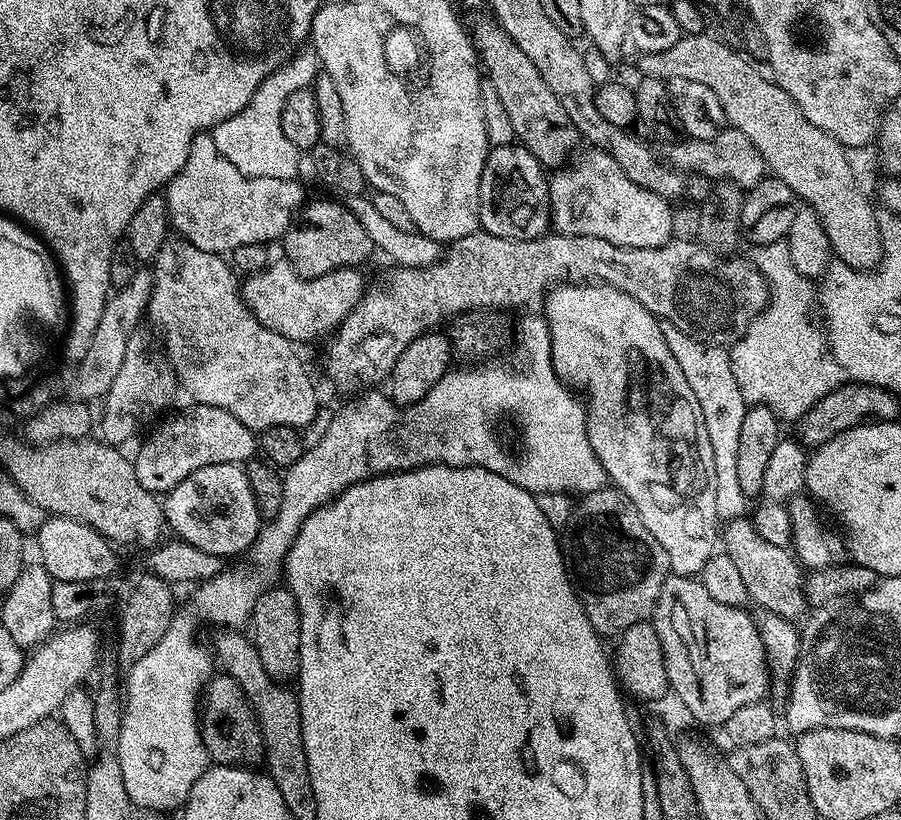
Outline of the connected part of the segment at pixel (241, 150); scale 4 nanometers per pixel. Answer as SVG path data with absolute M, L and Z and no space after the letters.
M304 46L293 52L281 68L274 70L274 74L267 76L258 90L254 90L254 96L242 110L211 129L214 146L218 146L220 153L234 162L242 174L293 179L300 168L302 152L294 146L294 142L290 142L290 138L286 138L286 134L282 134L282 106L294 90L309 87L320 71L320 60L313 48Z

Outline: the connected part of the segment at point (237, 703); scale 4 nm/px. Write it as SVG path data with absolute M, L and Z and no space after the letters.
M223 672L213 675L203 688L199 726L209 759L215 765L250 766L263 759L264 743L256 716L244 691Z

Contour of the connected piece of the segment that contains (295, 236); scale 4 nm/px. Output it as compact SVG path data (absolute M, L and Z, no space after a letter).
M336 198L328 199L332 200L305 203L298 213L299 219L282 237L283 255L289 264L293 264L299 276L318 278L339 268L355 268L363 265L363 260L374 252L372 240L366 230L362 230L362 222L354 218L347 203Z

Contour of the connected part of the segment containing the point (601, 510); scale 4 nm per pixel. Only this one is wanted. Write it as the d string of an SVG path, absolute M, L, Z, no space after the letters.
M605 486L581 500L564 532L562 528L560 553L594 630L601 637L616 638L634 622L648 620L656 611L660 591L670 575L666 550L658 546L658 538L646 530L638 510L619 488Z

